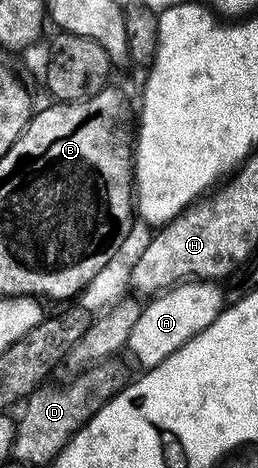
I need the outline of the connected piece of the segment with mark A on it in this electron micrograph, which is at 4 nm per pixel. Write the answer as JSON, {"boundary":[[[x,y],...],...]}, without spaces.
{"boundary":[[[193,280],[177,284],[176,287],[151,297],[141,307],[138,322],[134,330],[130,330],[127,351],[132,351],[132,356],[141,364],[141,369],[158,366],[163,360],[170,358],[174,350],[190,342],[190,338],[206,330],[206,326],[213,324],[225,307],[226,301],[219,283]]]}

